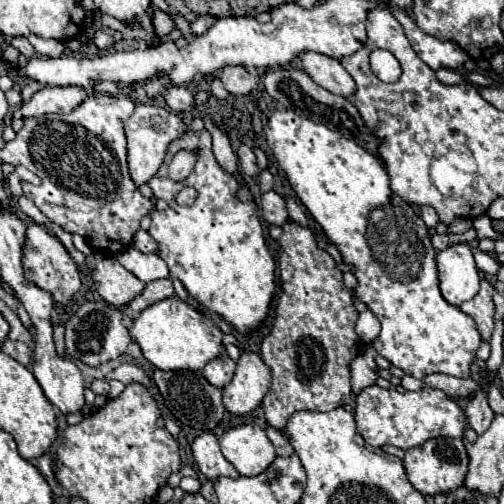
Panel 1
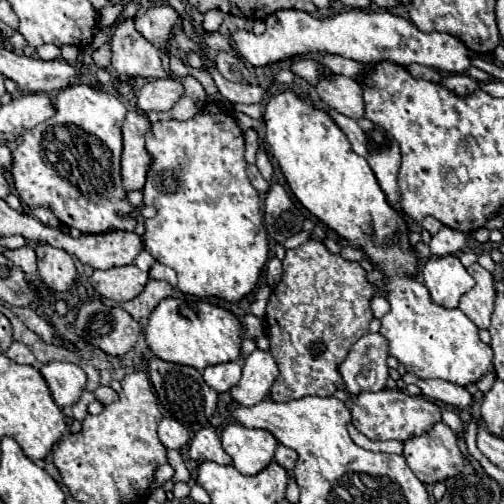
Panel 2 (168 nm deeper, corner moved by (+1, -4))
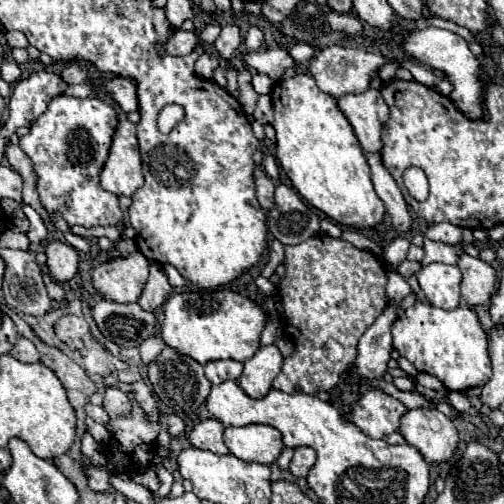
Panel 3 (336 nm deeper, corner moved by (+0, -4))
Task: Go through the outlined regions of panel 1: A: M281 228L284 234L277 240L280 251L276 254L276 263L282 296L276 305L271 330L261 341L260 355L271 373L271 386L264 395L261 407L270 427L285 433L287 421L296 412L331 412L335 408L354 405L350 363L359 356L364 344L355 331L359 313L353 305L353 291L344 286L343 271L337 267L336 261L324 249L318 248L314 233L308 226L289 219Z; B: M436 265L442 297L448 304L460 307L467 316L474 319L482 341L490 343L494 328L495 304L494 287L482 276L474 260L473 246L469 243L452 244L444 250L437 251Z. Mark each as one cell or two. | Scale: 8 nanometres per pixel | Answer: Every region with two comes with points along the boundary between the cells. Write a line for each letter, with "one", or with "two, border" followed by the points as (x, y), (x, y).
A: one
B: two, border (482, 276), (478, 291), (470, 299), (458, 306)

